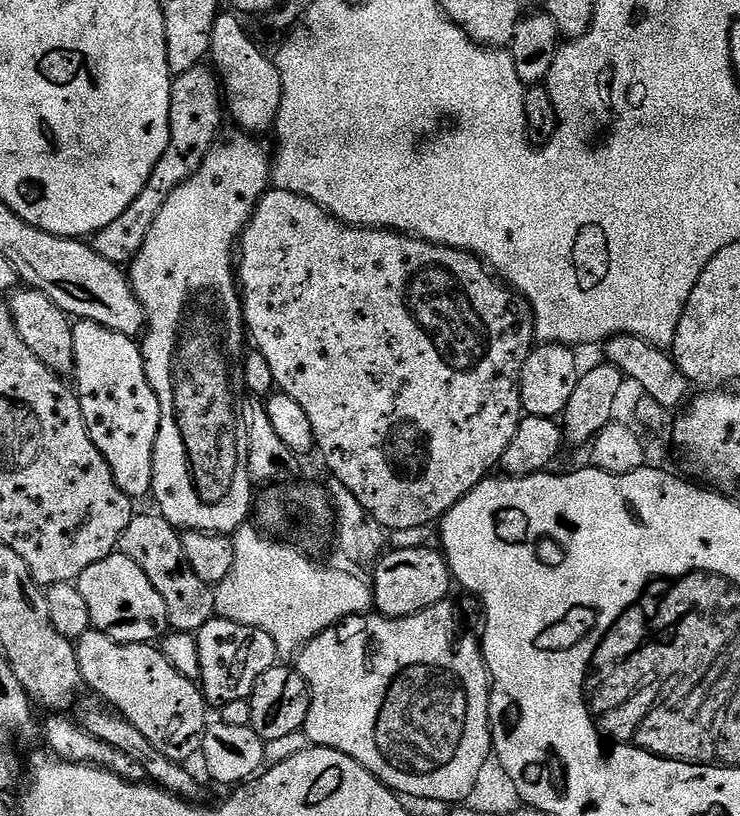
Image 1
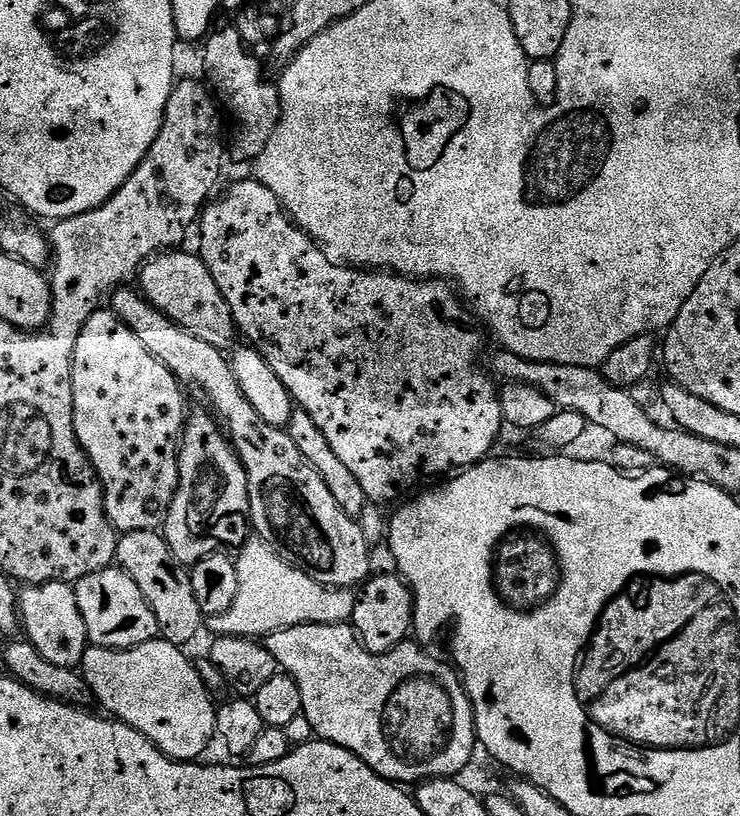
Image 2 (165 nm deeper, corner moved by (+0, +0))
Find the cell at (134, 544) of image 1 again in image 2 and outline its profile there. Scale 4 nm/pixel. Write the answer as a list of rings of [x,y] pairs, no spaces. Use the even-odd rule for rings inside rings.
[[[138,530],[123,533],[116,542],[115,563],[126,574],[130,574],[138,590],[142,590],[142,598],[146,598],[150,610],[154,610],[154,618],[163,639],[171,644],[188,646],[199,634],[200,628],[202,632],[206,617],[198,610],[189,569],[180,564],[178,558],[174,558],[170,546],[159,531]]]

